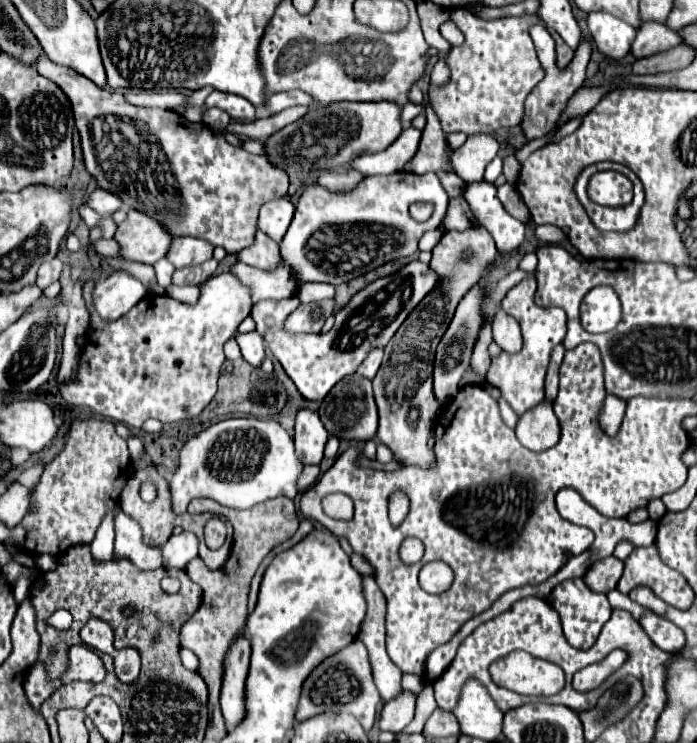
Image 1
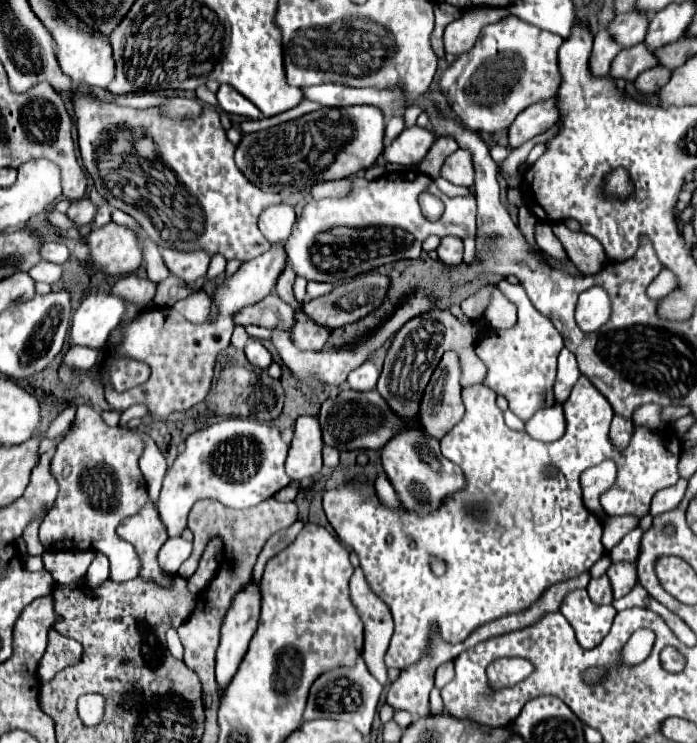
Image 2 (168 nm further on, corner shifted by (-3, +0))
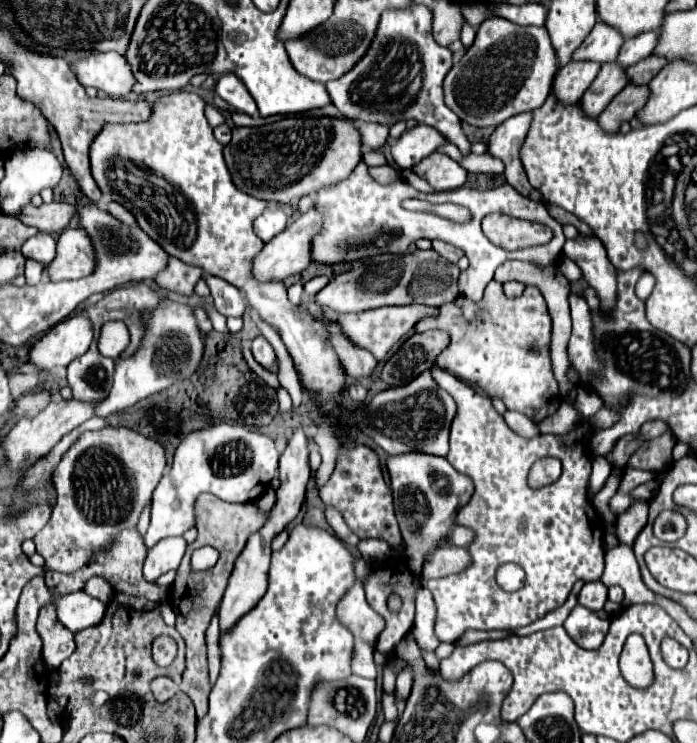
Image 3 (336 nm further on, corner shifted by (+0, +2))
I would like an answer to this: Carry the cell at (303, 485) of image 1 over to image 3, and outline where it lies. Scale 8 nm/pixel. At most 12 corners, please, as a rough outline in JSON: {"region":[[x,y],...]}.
{"region":[[274,489],[254,501],[260,511],[270,511],[276,501]]}

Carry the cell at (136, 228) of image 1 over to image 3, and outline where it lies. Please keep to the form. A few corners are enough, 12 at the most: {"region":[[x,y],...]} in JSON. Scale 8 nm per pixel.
{"region":[[82,229],[58,237],[44,265],[50,281],[94,271],[92,241]]}

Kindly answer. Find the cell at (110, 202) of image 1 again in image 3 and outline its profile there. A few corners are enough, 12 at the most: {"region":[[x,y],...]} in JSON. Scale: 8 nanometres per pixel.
{"region":[[70,203],[28,205],[24,225],[44,233],[60,233],[74,217]]}

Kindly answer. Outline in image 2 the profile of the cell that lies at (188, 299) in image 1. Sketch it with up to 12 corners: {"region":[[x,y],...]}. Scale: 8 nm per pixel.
{"region":[[197,291],[173,305],[193,323],[207,319],[211,299]]}

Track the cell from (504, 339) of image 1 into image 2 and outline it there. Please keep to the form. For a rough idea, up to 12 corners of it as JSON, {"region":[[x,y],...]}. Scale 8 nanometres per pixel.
{"region":[[493,291],[485,311],[491,329],[511,329],[517,323],[517,307]]}

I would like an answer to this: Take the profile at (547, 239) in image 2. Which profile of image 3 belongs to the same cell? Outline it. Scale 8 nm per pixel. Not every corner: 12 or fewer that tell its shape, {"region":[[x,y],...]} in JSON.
{"region":[[570,259],[560,263],[560,271],[570,283],[582,277]]}

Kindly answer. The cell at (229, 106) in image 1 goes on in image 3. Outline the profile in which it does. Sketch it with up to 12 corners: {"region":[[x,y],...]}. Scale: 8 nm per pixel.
{"region":[[224,75],[216,93],[236,111],[258,117],[258,107],[246,85]]}

